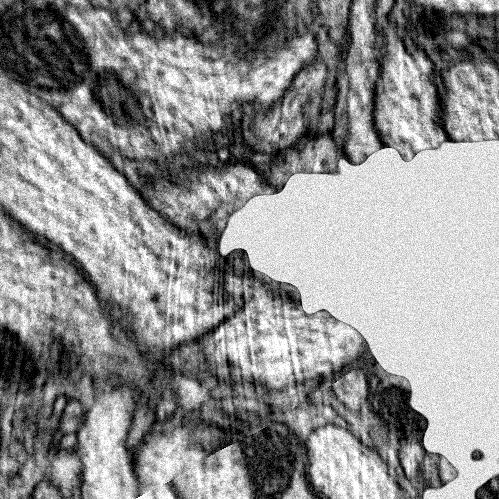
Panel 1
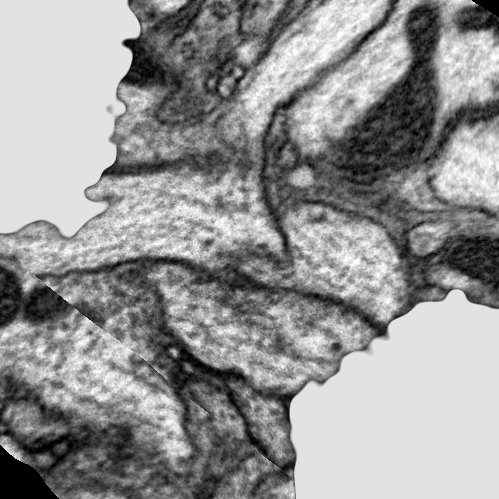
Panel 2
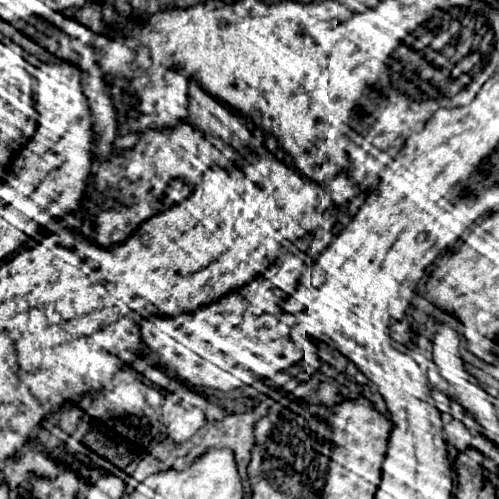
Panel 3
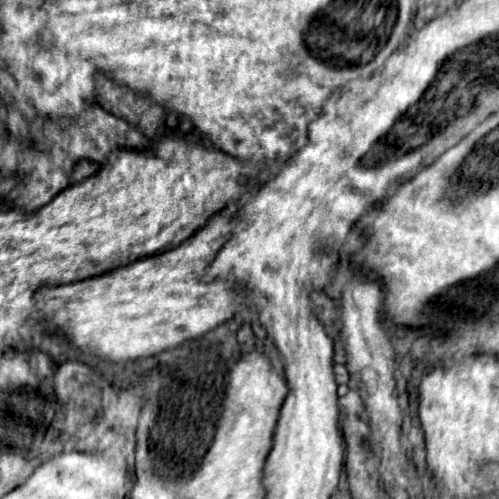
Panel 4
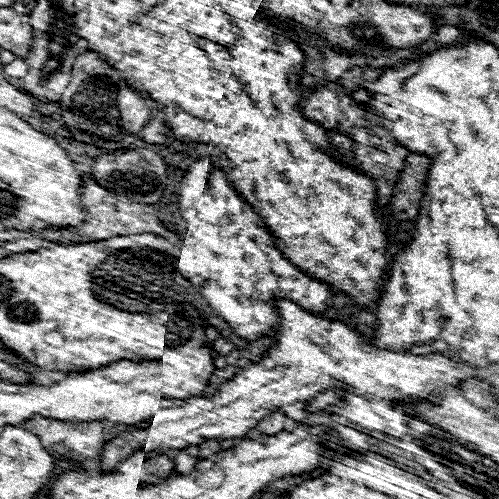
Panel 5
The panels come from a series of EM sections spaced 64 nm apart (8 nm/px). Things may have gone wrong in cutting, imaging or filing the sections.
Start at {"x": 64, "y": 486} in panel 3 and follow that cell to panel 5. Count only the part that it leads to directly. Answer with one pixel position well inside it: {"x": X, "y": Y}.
{"x": 0, "y": 25}

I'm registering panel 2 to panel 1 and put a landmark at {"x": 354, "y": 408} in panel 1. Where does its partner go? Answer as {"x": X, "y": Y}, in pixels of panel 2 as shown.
{"x": 443, "y": 228}

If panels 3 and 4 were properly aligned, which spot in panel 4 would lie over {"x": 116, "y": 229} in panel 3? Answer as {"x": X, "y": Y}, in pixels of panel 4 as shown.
{"x": 32, "y": 201}

